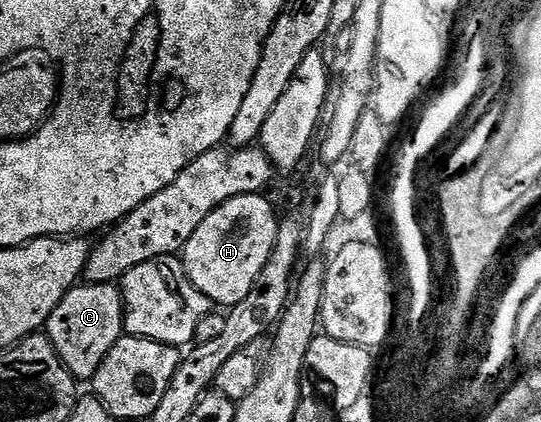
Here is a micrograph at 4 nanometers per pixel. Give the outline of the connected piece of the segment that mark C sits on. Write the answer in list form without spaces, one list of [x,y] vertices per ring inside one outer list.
[[[115,283],[76,284],[49,315],[45,326],[46,333],[60,363],[64,365],[62,368],[80,382],[90,382],[97,367],[101,367],[105,355],[109,355],[120,337],[124,336],[122,288]]]

